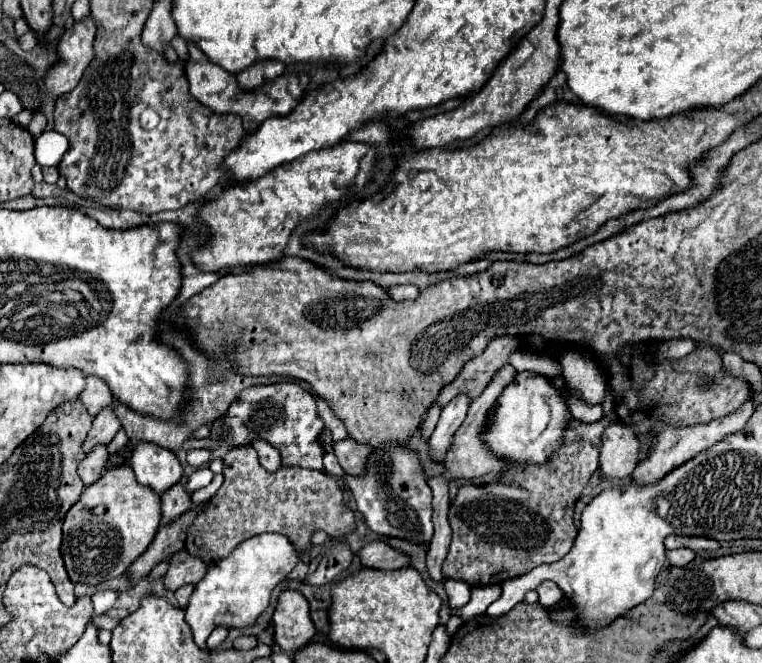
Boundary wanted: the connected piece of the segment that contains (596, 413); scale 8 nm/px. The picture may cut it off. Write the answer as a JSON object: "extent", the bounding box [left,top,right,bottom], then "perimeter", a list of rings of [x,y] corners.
{"extent":[565,393,603,423],"perimeter":[[[565,393],[565,397],[569,397],[569,407],[571,407],[573,419],[585,421],[585,423],[593,423],[593,421],[599,421],[603,417],[601,405],[593,405],[593,407],[591,405],[585,405],[573,393]]]}

